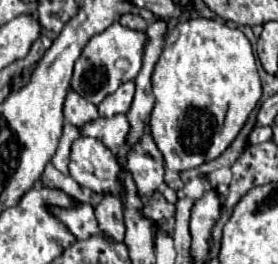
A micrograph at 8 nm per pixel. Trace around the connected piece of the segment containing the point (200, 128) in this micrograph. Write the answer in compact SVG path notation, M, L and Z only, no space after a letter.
M206 18L178 22L168 32L166 48L152 74L152 88L156 104L150 116L150 130L166 168L174 172L218 158L262 96L250 40L238 28Z

